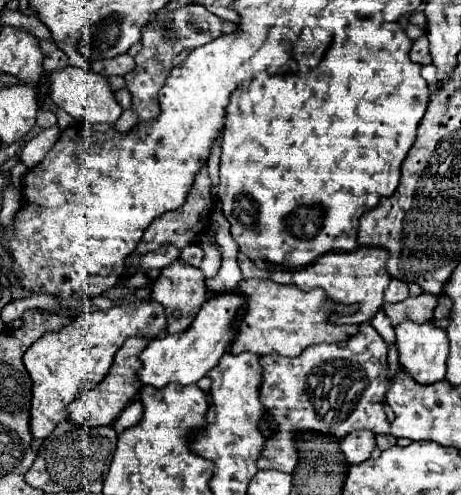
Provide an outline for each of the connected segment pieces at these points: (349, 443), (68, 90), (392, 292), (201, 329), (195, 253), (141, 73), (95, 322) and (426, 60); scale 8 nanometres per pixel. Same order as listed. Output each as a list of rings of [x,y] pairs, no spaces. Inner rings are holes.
[[[367,430],[351,432],[341,440],[339,448],[345,454],[345,460],[349,460],[349,464],[361,464],[375,450],[375,434]]]
[[[67,66],[61,70],[53,70],[47,74],[49,76],[49,96],[51,100],[63,108],[69,116],[77,118],[77,120],[85,120],[85,122],[107,122],[107,124],[115,124],[117,118],[121,116],[121,106],[115,100],[115,92],[109,86],[109,80],[101,74],[95,74],[91,70],[83,70],[83,68],[75,68],[75,66]]]
[[[393,278],[385,290],[385,302],[403,302],[405,298],[409,298],[409,286],[403,280]]]
[[[215,294],[203,304],[201,312],[197,314],[195,322],[187,332],[175,336],[159,336],[151,340],[151,344],[141,354],[141,362],[143,362],[143,368],[139,370],[141,386],[163,388],[169,382],[195,384],[197,380],[201,380],[229,350],[231,340],[235,336],[233,320],[243,304],[245,298],[239,294]]]
[[[189,244],[187,248],[181,250],[181,256],[179,256],[185,264],[189,266],[199,266],[201,260],[203,260],[203,250],[197,246],[197,244]]]
[[[189,4],[181,10],[175,12],[177,18],[157,18],[155,24],[143,28],[143,36],[141,36],[141,52],[135,56],[135,70],[125,74],[125,82],[127,82],[127,90],[133,96],[133,110],[137,112],[139,120],[151,120],[159,114],[159,104],[157,104],[157,92],[161,90],[167,74],[171,72],[171,58],[175,58],[181,50],[185,48],[197,48],[201,44],[207,44],[211,40],[215,40],[217,36],[223,34],[231,34],[235,32],[235,24],[217,18],[215,14],[211,14],[209,10],[205,10],[203,6],[197,4]],[[201,26],[201,28],[197,28]],[[201,30],[201,32],[197,32]]]
[[[131,302],[131,304],[121,304],[121,306],[113,306],[109,310],[96,310],[87,312],[77,316],[67,328],[61,328],[59,332],[49,332],[45,336],[41,336],[39,342],[31,344],[27,348],[27,352],[23,354],[23,364],[33,380],[33,388],[31,388],[31,408],[29,408],[29,416],[31,416],[31,434],[37,440],[47,438],[47,434],[51,434],[55,430],[55,426],[59,422],[65,420],[65,408],[77,400],[77,396],[85,394],[87,390],[95,388],[103,376],[107,374],[115,352],[123,346],[123,342],[131,336],[159,336],[167,326],[165,310],[161,304],[157,302]]]
[[[421,36],[421,38],[417,38],[417,40],[413,42],[413,48],[411,48],[409,56],[411,56],[413,62],[417,62],[417,64],[421,64],[421,66],[431,64],[431,56],[429,56],[429,40],[427,40],[427,36]]]

